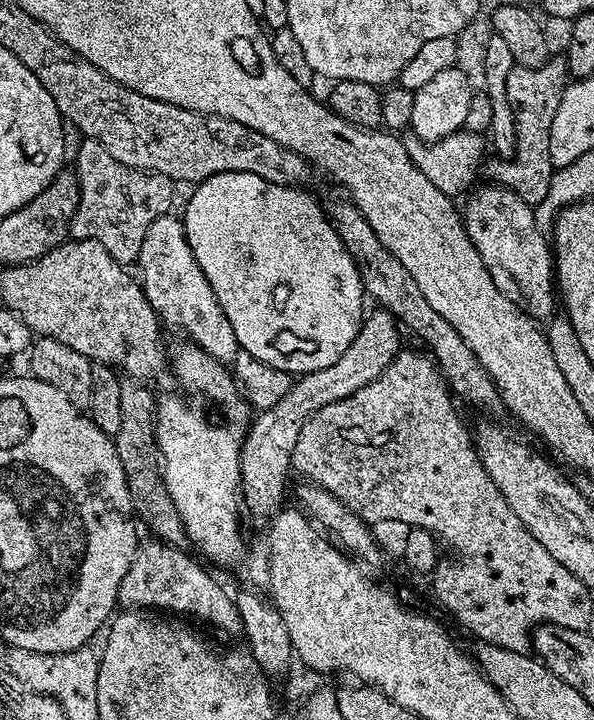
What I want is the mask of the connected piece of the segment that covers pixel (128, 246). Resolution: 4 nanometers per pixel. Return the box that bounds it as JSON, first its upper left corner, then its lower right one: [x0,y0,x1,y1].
[70,140,173,266]

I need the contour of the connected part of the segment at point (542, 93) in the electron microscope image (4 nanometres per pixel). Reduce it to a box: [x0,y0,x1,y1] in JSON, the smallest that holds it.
[487,55,570,205]

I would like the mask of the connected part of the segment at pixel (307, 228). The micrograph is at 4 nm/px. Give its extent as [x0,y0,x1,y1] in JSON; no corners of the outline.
[182,172,366,374]

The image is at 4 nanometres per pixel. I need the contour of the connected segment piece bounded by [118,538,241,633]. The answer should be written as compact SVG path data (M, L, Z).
M159 538L147 539L141 539L136 545L136 556L130 562L130 570L126 578L122 578L122 586L118 590L119 603L128 610L159 610L164 614L193 616L196 620L213 624L220 632L239 633L240 615L236 609L236 601L203 568L205 565L199 559L191 560L183 552L183 547Z

